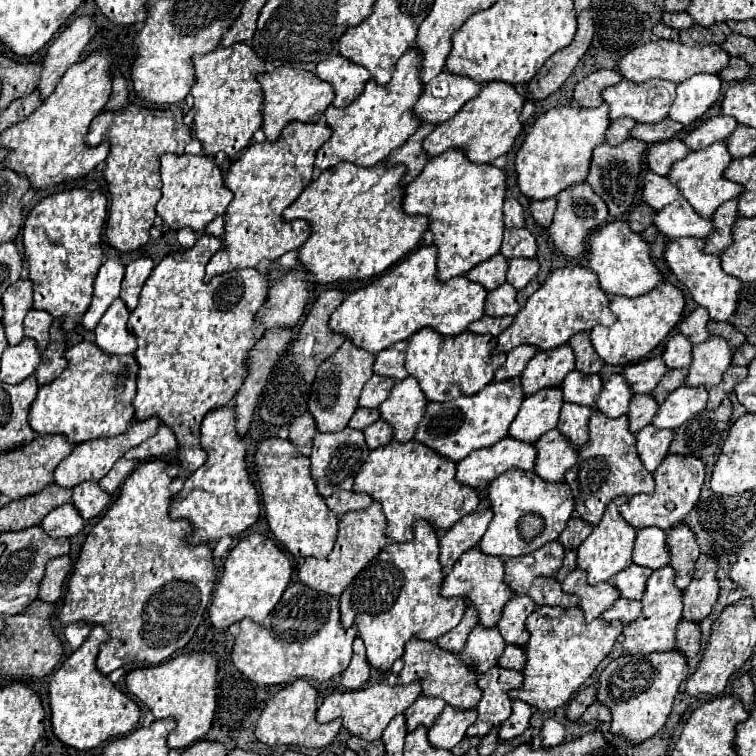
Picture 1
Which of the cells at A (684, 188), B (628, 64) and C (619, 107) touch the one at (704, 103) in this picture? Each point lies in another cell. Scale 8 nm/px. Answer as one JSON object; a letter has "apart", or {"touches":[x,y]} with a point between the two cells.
{"A":"apart","B":{"touches":[696,74]},"C":{"touches":[672,101]}}

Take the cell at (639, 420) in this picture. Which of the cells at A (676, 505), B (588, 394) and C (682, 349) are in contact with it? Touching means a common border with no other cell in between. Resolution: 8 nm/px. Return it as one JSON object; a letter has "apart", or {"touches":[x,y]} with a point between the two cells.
{"A":"apart","B":"apart","C":"apart"}

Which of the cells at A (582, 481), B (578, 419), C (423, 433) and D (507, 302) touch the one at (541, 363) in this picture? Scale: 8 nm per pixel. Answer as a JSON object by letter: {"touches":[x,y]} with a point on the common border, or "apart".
{"A":"apart","B":"apart","C":{"touches":[521,387]},"D":"apart"}

